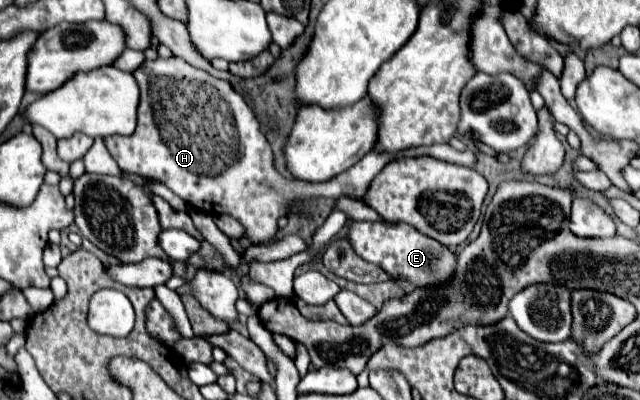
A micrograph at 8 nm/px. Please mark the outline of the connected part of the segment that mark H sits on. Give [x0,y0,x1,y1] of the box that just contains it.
[104,57,476,243]

